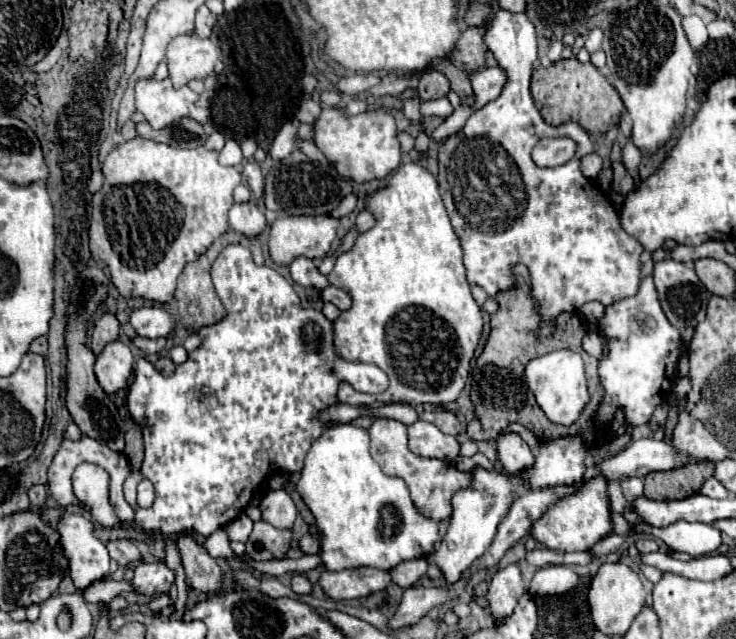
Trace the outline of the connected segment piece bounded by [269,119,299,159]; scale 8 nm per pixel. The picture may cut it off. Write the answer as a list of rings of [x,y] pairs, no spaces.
[[[293,119],[293,121],[289,121],[289,123],[285,123],[281,127],[281,131],[277,133],[277,137],[275,137],[273,145],[271,145],[271,151],[269,151],[273,159],[285,159],[293,151],[297,129],[299,129],[299,121],[297,119]]]

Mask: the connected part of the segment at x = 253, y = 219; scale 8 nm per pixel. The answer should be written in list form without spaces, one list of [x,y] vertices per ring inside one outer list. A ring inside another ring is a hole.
[[[253,201],[235,203],[229,211],[229,225],[237,233],[257,237],[265,229],[265,215],[257,209]]]

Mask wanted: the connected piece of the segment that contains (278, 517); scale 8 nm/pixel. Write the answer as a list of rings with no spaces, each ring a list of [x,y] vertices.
[[[285,489],[269,491],[263,497],[259,509],[263,513],[263,521],[267,521],[279,529],[291,529],[295,523],[295,517],[297,517],[295,503]]]

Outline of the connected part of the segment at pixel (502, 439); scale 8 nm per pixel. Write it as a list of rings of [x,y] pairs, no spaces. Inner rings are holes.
[[[517,433],[497,435],[497,455],[507,473],[517,473],[533,463],[533,453]]]

